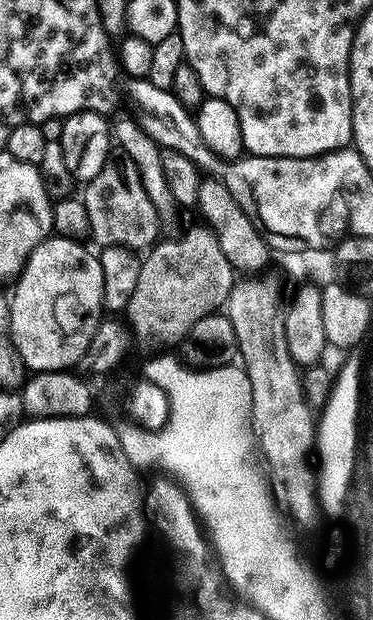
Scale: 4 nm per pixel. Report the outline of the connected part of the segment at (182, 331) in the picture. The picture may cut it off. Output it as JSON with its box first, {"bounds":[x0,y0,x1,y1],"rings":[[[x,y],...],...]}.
{"bounds":[123,226,235,350],"rings":[[[208,226],[200,227],[191,229],[179,240],[162,239],[154,243],[148,249],[149,257],[146,255],[142,259],[139,283],[135,286],[135,290],[131,290],[131,298],[123,310],[127,327],[136,343],[138,340],[149,348],[157,348],[153,350],[164,349],[161,348],[164,344],[180,345],[200,319],[207,318],[208,315],[226,307],[235,283],[235,270],[227,254],[223,254],[215,233]]]}

